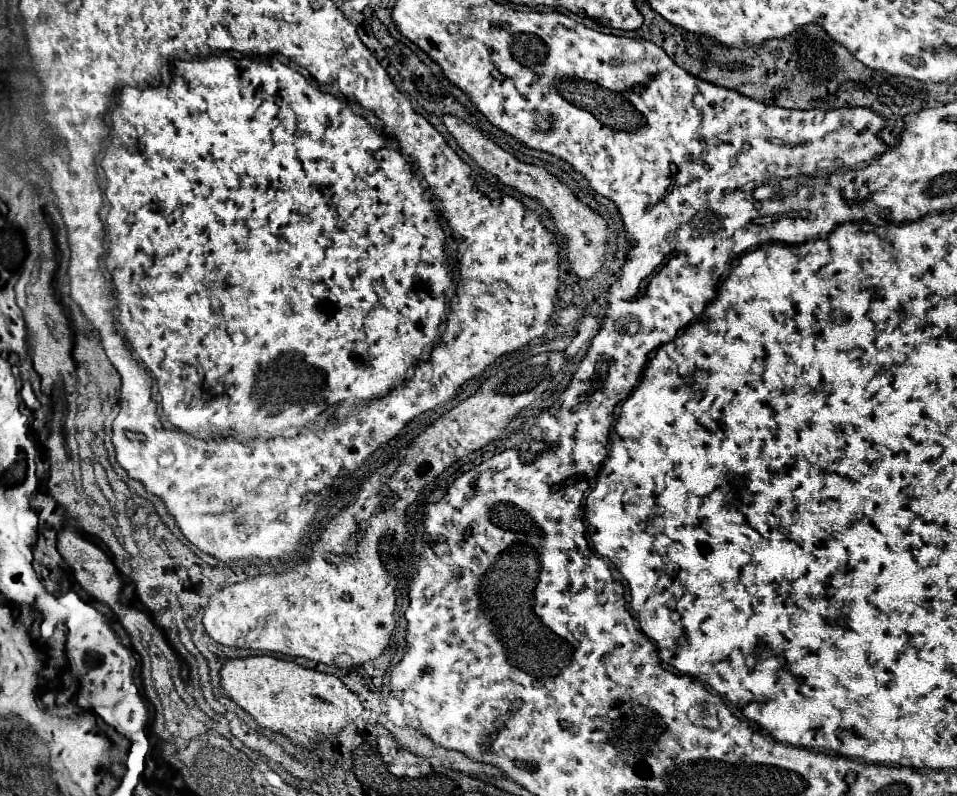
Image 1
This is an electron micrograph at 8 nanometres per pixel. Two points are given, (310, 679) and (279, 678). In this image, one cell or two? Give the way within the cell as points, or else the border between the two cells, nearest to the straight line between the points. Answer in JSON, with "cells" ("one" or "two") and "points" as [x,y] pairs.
{"cells":"one","points":[[293,686]]}

